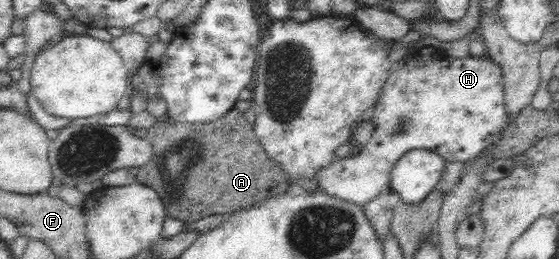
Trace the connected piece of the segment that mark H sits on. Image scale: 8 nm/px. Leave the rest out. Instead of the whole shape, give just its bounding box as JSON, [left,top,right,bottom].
[316,50,508,206]

